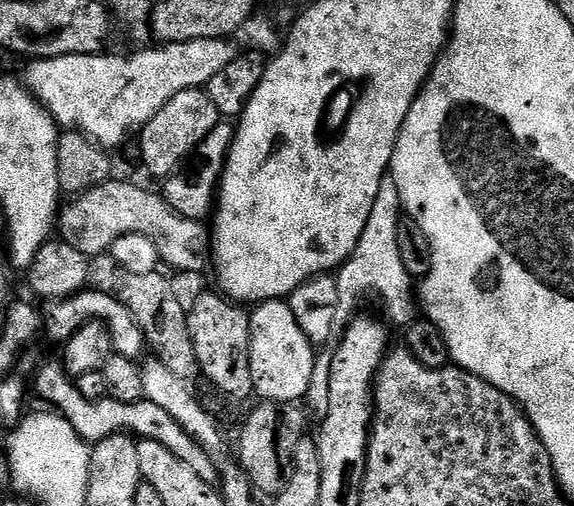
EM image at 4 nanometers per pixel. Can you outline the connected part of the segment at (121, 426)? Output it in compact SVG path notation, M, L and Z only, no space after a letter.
M60 362L42 365L41 372L37 375L37 395L45 402L42 404L51 405L52 410L64 417L75 429L75 433L79 433L79 437L90 445L122 433L132 435L138 440L159 441L159 445L163 445L171 453L175 453L175 457L179 457L179 461L183 461L188 467L195 469L195 473L199 473L199 477L203 477L203 481L212 484L218 482L219 468L213 458L186 433L183 425L179 425L175 421L175 417L170 417L160 405L155 405L155 401L143 398L134 403L120 403L108 397L94 403L87 401L87 397L83 397L83 393L79 393L76 382L65 372L65 368Z

